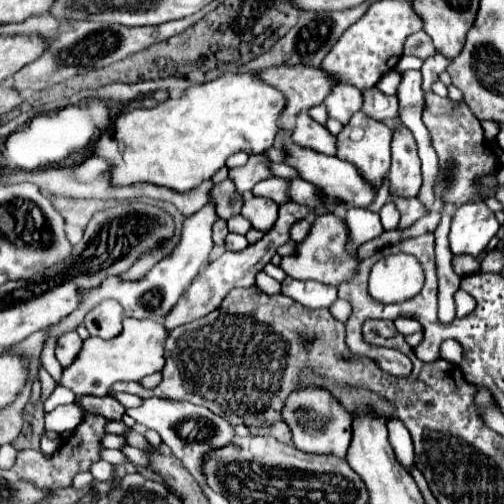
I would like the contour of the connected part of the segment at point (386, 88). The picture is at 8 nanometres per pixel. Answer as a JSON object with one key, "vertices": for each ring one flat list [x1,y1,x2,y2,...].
{"vertices":[[394,69,388,71,376,84,376,87,386,95,396,95,401,75]]}

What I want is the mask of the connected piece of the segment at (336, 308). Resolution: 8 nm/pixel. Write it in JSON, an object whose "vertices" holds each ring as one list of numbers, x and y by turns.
{"vertices":[[338,298,329,308,331,314,339,321,345,323,352,311,349,302]]}

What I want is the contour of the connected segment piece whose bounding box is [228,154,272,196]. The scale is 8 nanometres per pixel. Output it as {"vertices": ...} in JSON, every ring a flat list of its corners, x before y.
{"vertices":[[260,154,250,156,248,164,228,170,228,178,234,182,236,192,240,196,250,192,254,188,254,184,258,184,262,178,270,178,270,176,272,174,268,170,268,160,264,156,260,156]]}

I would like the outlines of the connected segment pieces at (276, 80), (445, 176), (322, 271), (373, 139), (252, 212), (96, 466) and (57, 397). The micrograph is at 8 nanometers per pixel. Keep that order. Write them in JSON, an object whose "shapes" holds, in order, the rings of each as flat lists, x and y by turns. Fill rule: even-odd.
{"shapes":[[[280,64,268,70,260,70,258,76,288,98,284,110,288,118,294,118,300,110,310,110,312,106,322,104,332,86,338,84,336,78,332,78,326,70,312,66]],[[424,92,424,114,422,120,430,132,432,146,438,154,438,178,434,186,434,196,442,204,466,204,472,200,484,200,494,196,494,188,482,186,480,178,496,176,500,162,496,154,490,150,490,142,484,138,484,130,480,122,474,118,466,104,456,106,448,98,440,98,434,92]],[[322,214,314,220,314,226,312,226,308,238,298,244,296,254,282,258,280,268,296,280,318,280,324,284,338,286,342,280,352,278,356,272,356,266,358,266,358,258,348,256,344,250,346,238,348,238,348,232,346,232,346,224,342,222,342,218,338,218,334,214]],[[356,112,348,124,344,124,342,132,338,134,338,158,340,160,346,160,350,164,354,164,362,178,370,182,370,186,374,186,376,190,382,186,384,182,384,176,388,174,388,168,390,168,390,140,392,140,392,130,382,124,382,122,376,122,374,118,368,118,366,114,362,112]],[[254,196,254,198,244,202,242,214,252,222,252,226,256,230,266,232,276,222,276,218,278,218,278,204,272,202,270,198]],[[98,460,98,462,94,462,94,464,90,466,90,474,94,476,94,480,102,482,102,480,114,478,114,468,112,468,112,464,108,464,108,462,104,462,104,460]],[[56,384,56,390,54,390,54,392,52,392,52,396,44,402,44,412,52,412,56,406,72,404,74,400,76,400,76,396,74,396,68,388,64,388,64,386]]]}

